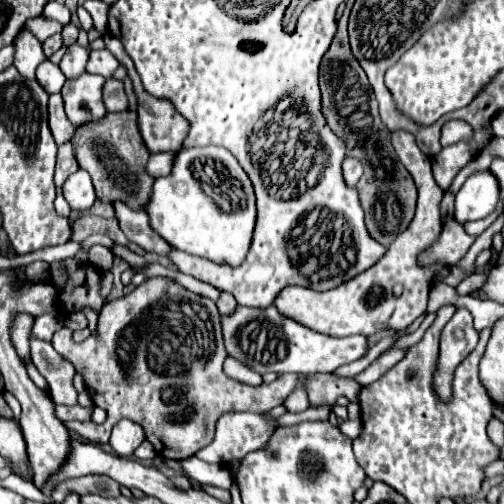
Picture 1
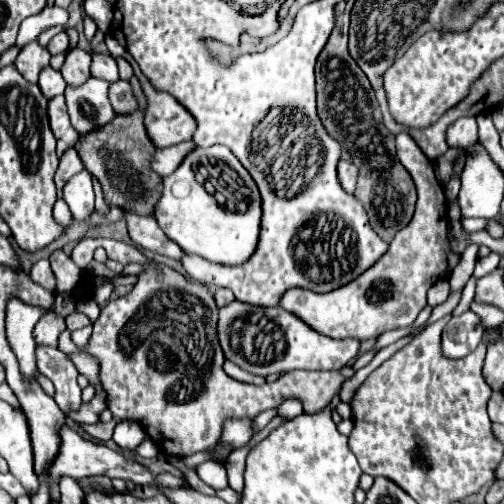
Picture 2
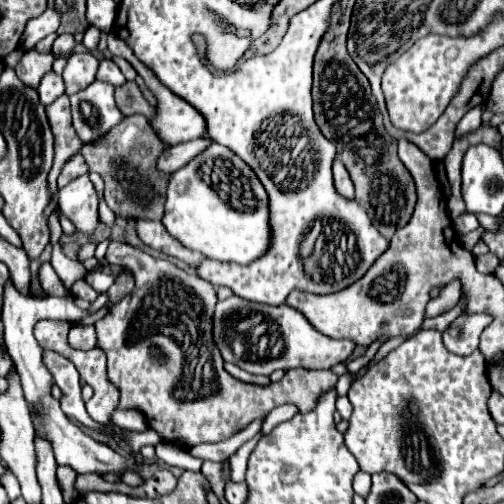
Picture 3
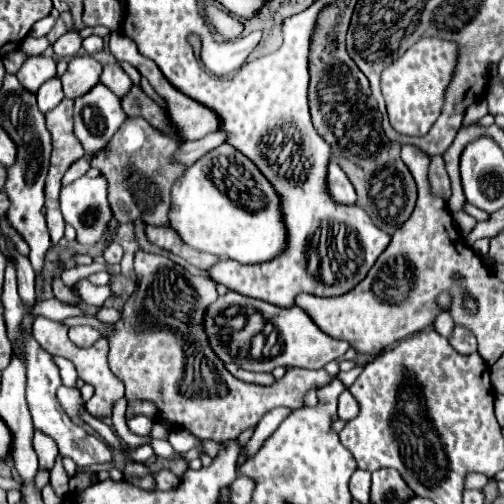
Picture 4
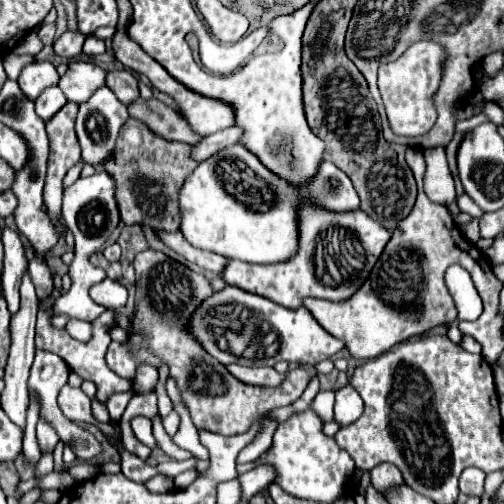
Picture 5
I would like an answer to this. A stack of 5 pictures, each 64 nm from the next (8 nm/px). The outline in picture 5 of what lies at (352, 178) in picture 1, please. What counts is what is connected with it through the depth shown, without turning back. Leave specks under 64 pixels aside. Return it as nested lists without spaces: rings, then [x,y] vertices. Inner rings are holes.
[[[322,162],[318,174],[308,184],[304,196],[312,198],[316,204],[334,212],[360,208],[360,200],[350,178],[332,162]]]

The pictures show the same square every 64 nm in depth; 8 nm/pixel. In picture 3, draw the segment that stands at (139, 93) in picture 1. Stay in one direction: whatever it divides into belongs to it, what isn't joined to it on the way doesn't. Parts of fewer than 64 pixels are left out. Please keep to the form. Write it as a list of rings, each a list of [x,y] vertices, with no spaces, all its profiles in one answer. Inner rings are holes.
[[[108,34],[108,50],[110,50],[110,54],[114,54],[114,56],[126,58],[126,60],[134,66],[134,70],[144,78],[148,90],[156,96],[156,100],[158,100],[158,104],[156,104],[156,116],[150,120],[150,124],[152,124],[154,132],[160,136],[160,140],[162,140],[166,146],[174,146],[174,144],[180,144],[180,142],[188,142],[188,140],[200,138],[200,136],[206,132],[206,122],[204,122],[202,114],[196,112],[196,108],[192,108],[188,102],[184,102],[184,100],[180,100],[176,94],[172,94],[166,86],[162,86],[162,84],[158,82],[158,78],[152,74],[152,70],[148,70],[148,68],[132,54],[132,50],[124,44],[124,40],[120,40],[120,38],[114,36],[114,34]]]

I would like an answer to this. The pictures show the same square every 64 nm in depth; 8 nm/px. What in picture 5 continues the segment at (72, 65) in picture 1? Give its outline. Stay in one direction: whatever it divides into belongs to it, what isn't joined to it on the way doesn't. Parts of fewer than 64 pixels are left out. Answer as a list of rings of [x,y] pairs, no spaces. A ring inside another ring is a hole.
[[[72,60],[58,86],[70,102],[80,104],[88,100],[96,92],[96,88],[104,86],[104,78],[106,72],[98,64],[88,60]]]

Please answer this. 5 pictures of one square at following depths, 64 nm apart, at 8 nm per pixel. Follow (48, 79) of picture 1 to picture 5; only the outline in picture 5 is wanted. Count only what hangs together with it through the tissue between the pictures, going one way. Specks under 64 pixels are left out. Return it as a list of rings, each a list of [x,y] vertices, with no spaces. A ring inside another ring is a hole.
[[[58,86],[46,88],[46,92],[42,92],[42,94],[36,98],[36,114],[38,114],[42,120],[48,120],[48,118],[52,118],[64,104],[66,104],[66,96],[60,92]]]

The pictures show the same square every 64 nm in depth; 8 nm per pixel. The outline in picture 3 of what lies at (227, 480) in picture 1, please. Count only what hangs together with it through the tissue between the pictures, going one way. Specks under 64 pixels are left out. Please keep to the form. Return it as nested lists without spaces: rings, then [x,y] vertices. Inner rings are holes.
[[[206,460],[202,464],[202,470],[200,470],[202,474],[204,474],[204,478],[210,482],[210,486],[214,488],[214,492],[216,490],[220,490],[222,492],[222,496],[224,496],[224,486],[226,486],[226,480],[224,480],[224,474],[222,474],[222,463],[210,462],[210,460]]]

